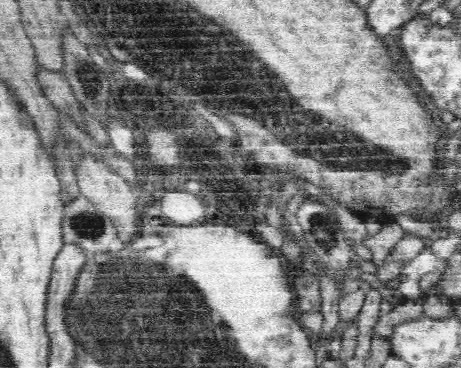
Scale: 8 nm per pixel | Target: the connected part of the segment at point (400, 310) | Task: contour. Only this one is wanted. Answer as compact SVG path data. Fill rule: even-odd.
M422 294L417 299L403 300L398 305L392 307L390 310L384 311L378 322L372 328L372 333L380 335L380 337L391 336L394 327L402 323L411 323L418 321L425 317L424 301L429 294Z

